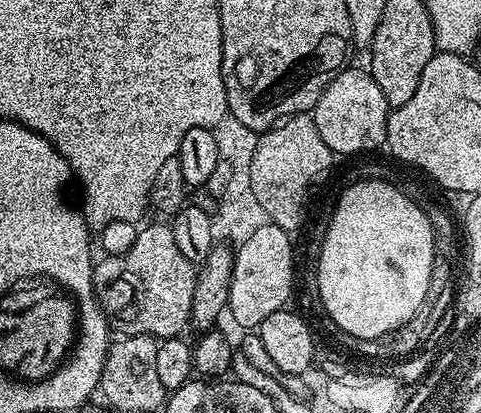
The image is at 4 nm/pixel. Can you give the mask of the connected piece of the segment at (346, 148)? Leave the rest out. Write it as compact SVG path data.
M344 68L324 88L320 100L313 108L312 117L324 144L335 155L362 154L365 150L374 150L386 146L386 125L390 119L391 107L380 92L380 84L370 75L369 69L350 70Z

